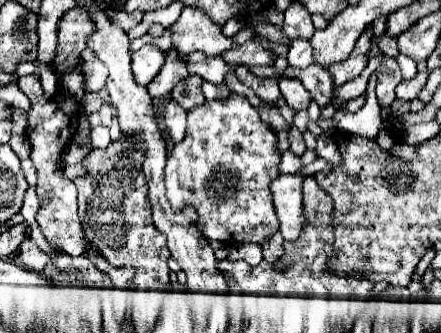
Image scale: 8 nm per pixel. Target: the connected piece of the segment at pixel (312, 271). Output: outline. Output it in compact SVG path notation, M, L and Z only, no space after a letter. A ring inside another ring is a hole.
M312 176L304 178L304 216L306 224L296 242L284 242L284 254L274 264L262 260L258 266L246 262L218 262L218 270L232 274L244 294L272 294L272 296L320 296L320 298L370 298L372 282L356 278L338 278L326 270L334 234L332 234L332 200L326 196ZM318 222L318 224L314 224Z

